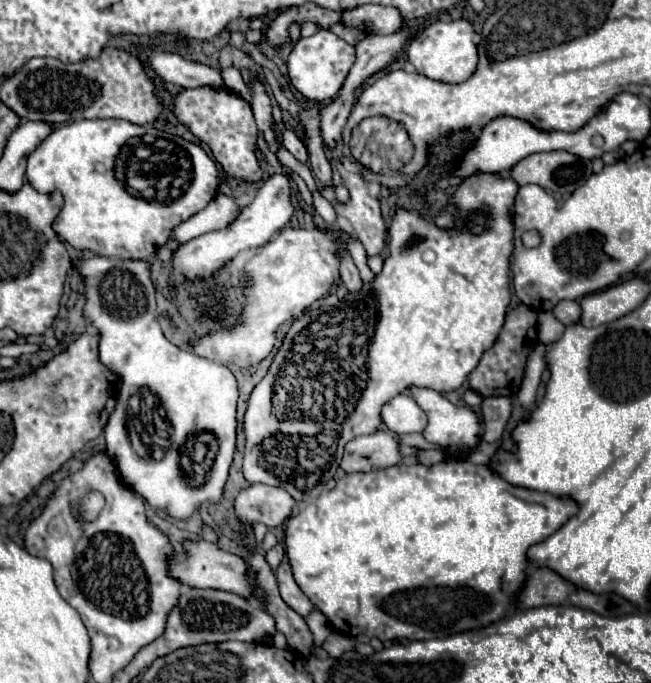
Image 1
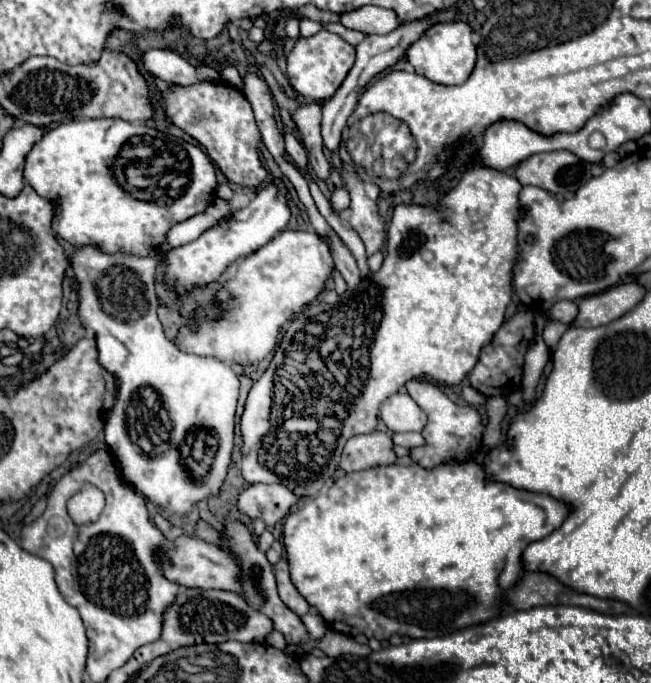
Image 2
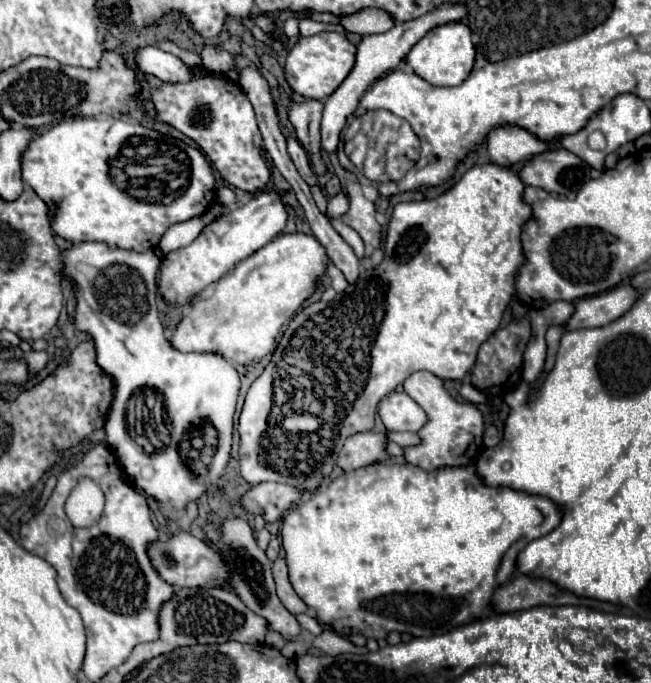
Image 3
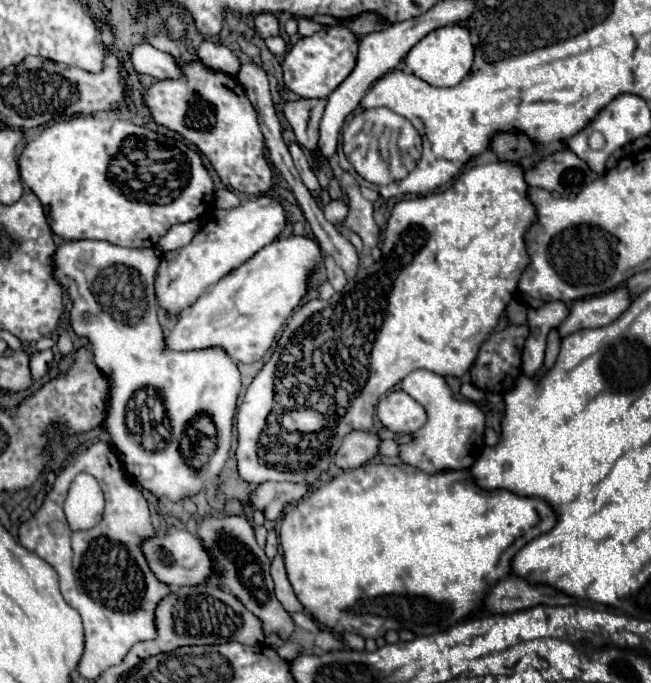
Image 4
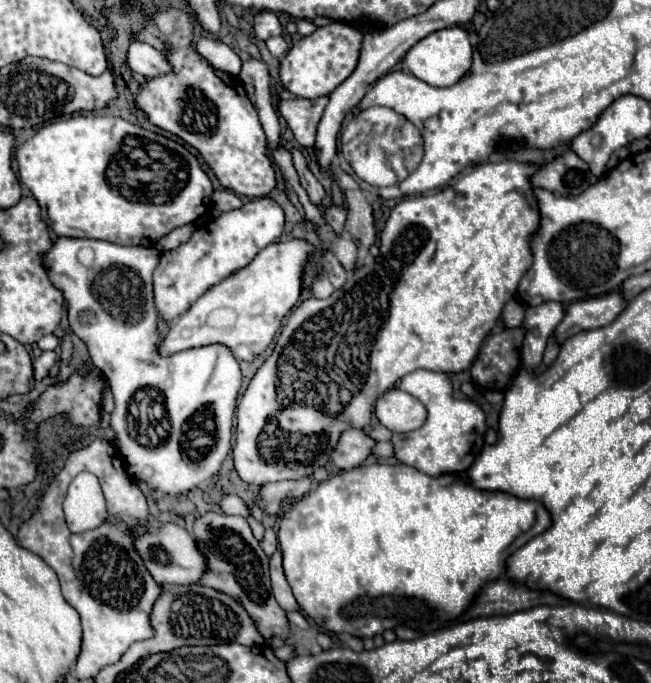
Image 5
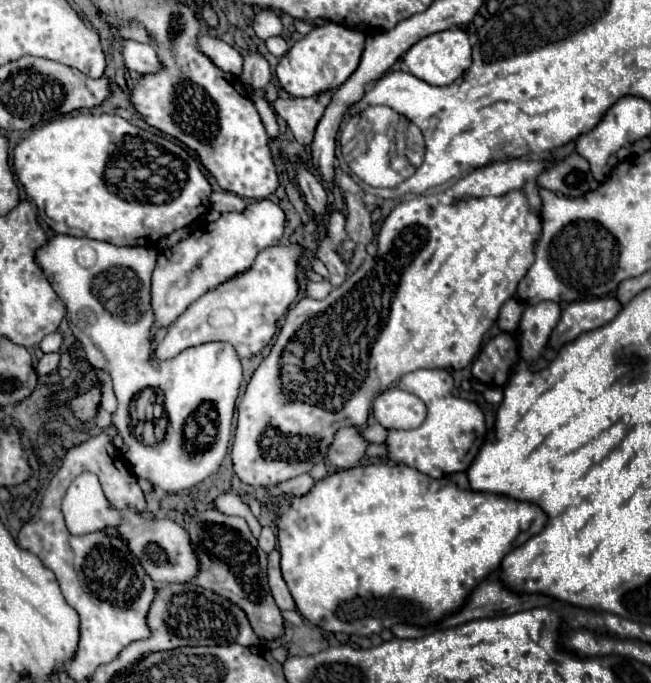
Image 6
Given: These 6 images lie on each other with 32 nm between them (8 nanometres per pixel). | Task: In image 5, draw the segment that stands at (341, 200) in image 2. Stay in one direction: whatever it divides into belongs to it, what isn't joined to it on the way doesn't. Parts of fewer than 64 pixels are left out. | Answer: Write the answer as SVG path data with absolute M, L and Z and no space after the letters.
M330 204L324 210L324 218L328 220L328 224L334 228L334 232L344 232L344 220L346 220L346 208L338 206L338 204Z

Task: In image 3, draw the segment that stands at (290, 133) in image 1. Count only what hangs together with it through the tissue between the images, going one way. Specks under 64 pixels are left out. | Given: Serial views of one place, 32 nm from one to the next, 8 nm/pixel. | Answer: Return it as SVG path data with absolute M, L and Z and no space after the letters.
M288 138L286 144L288 144L288 154L290 154L294 166L298 168L298 172L304 176L304 180L306 180L310 186L312 186L312 184L318 184L318 180L316 180L316 176L314 176L314 172L312 172L312 168L310 168L308 156L306 156L304 148L300 146L300 142L298 142L296 138Z

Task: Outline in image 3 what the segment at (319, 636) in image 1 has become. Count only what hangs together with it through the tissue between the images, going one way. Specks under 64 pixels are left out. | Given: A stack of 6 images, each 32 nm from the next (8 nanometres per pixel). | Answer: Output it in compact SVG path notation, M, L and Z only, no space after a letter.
M308 610L306 614L300 614L296 618L298 618L300 626L306 628L310 634L314 634L314 636L320 636L322 634L322 624L318 622L318 618L316 618L316 614L312 610Z

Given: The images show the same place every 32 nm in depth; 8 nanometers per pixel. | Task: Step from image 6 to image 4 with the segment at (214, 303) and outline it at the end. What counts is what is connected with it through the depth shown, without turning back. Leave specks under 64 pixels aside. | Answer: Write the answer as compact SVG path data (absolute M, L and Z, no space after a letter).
M308 236L276 238L224 276L208 296L200 296L180 314L178 324L166 338L168 348L186 352L216 346L236 364L252 364L260 360L272 348L276 334L306 296L308 278L318 270L322 258L322 248Z

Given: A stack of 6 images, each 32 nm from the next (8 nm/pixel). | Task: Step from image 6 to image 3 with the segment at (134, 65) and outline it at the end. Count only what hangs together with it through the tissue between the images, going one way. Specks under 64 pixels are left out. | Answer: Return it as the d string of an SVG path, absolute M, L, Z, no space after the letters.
M146 46L136 52L136 66L138 70L152 74L164 82L190 82L192 80L192 68L186 62L154 46Z

